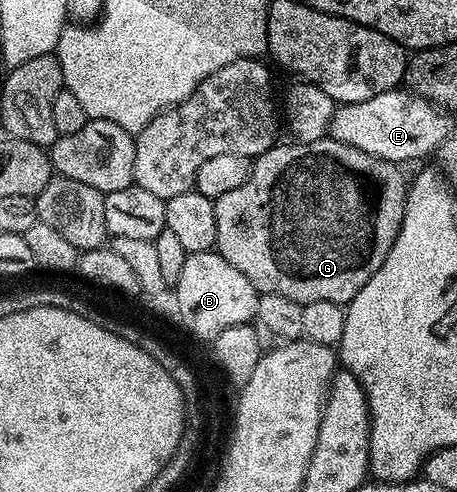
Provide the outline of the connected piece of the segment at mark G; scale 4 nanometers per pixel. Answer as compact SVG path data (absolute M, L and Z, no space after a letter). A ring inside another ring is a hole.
M321 139L306 143L293 143L283 145L277 143L271 149L252 161L252 170L242 183L242 187L234 187L234 191L226 191L226 195L215 198L216 202L216 244L215 252L226 263L230 263L232 269L237 269L241 277L248 280L248 284L256 288L257 294L273 293L274 295L286 295L286 299L294 299L299 305L306 303L318 303L318 299L326 299L326 303L338 303L347 306L348 302L366 287L370 275L382 267L382 259L390 255L390 247L394 247L394 239L398 239L402 219L404 218L404 204L408 202L409 182L404 181L404 173L399 164L386 159L378 159L374 155L366 155L366 151L358 151L358 147L350 147L346 143L338 143L331 139Z

